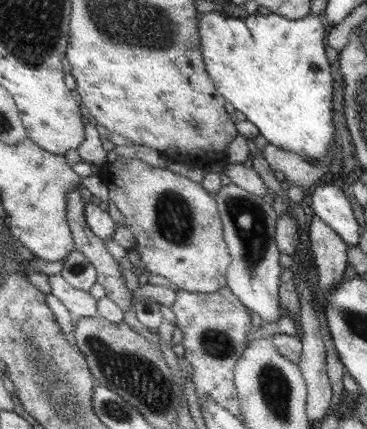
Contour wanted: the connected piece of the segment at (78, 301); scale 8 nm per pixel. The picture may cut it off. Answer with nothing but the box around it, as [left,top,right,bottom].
[50,274,97,318]

